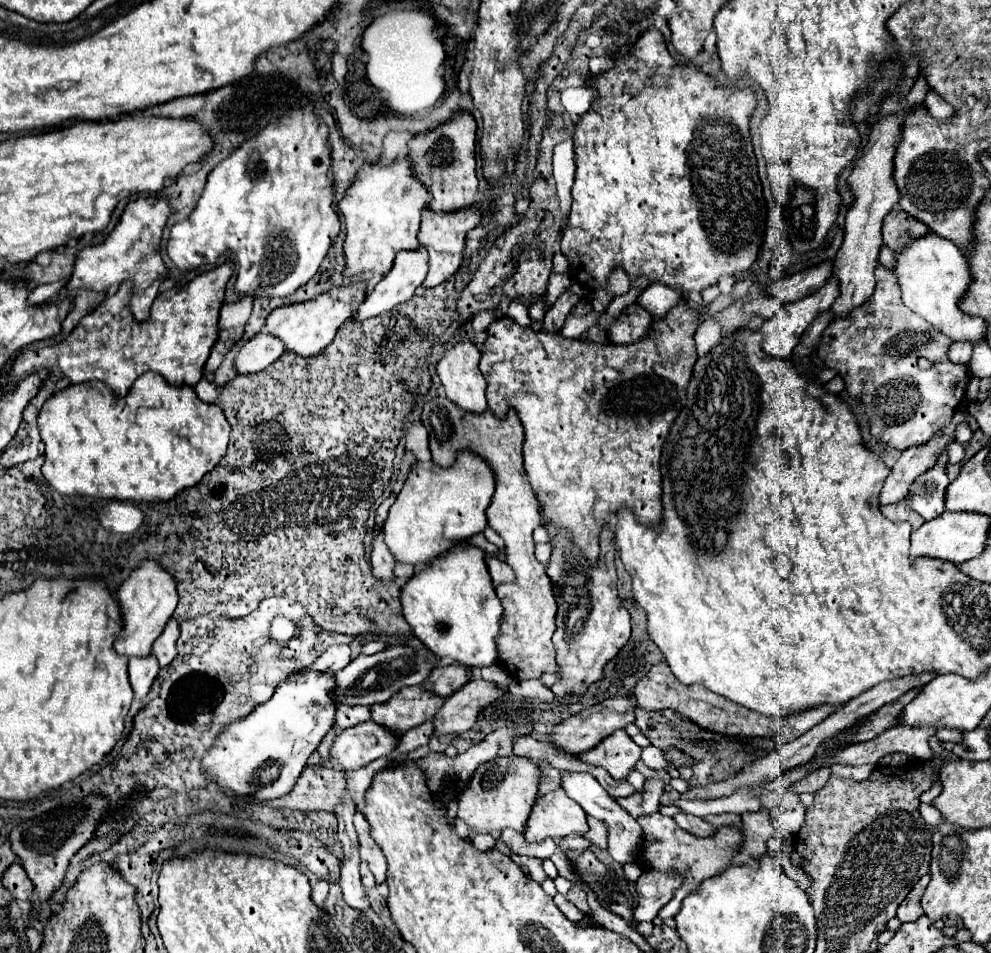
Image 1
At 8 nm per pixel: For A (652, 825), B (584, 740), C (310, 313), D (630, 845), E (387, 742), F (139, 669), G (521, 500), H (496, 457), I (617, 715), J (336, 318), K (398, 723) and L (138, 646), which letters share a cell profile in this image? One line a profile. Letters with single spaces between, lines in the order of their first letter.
A
B I
C J
D
E
F
G H
K
L

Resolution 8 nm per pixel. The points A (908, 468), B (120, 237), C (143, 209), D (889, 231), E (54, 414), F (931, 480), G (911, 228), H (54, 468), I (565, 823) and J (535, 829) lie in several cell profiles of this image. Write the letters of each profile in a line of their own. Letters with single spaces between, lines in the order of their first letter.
A
B C
D G
E H
F
I J

